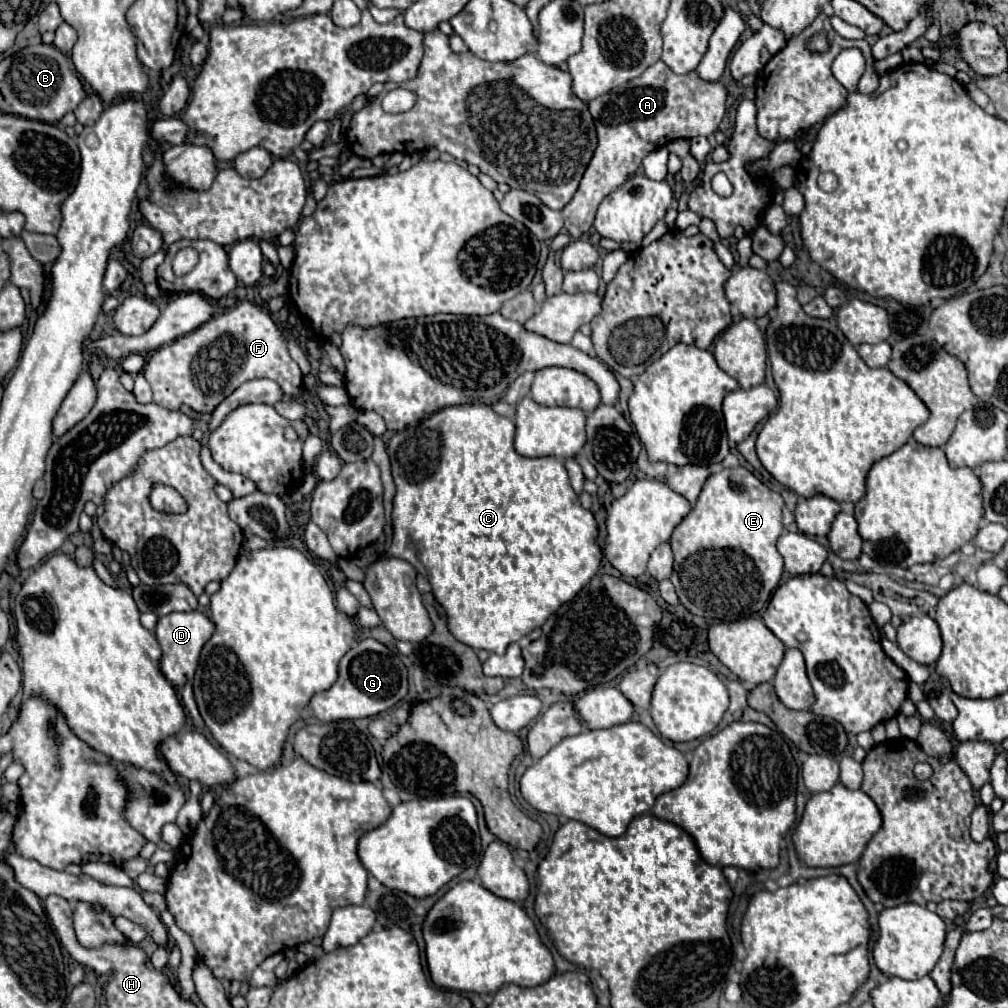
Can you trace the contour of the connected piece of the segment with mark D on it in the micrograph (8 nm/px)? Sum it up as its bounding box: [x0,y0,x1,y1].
[155,611,215,689]

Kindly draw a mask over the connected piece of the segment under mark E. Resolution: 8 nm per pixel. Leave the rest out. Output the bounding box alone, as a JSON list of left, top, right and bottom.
[669,467,783,621]

